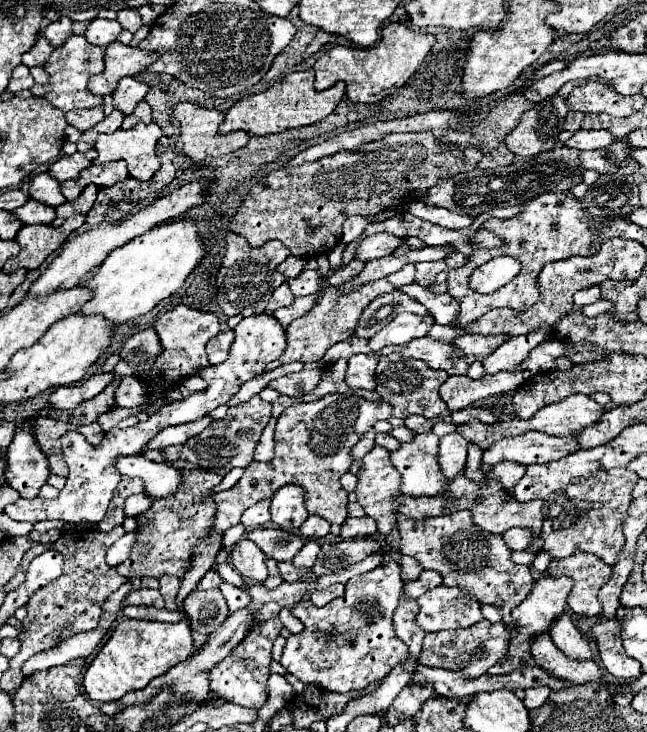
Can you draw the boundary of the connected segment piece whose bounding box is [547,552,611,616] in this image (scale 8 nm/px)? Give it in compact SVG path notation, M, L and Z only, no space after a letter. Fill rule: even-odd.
M575 552L569 558L553 558L547 572L549 576L573 578L573 588L569 592L569 608L573 612L583 616L601 614L597 592L611 578L611 566L599 558L593 558L593 554Z

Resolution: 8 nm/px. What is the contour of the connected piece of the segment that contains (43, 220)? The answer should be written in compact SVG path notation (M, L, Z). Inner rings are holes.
M29 198L23 206L13 210L15 218L19 218L23 224L51 224L55 220L55 208L37 202Z

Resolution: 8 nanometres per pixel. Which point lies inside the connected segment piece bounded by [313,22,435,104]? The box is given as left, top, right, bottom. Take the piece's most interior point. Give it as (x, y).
(399, 53)

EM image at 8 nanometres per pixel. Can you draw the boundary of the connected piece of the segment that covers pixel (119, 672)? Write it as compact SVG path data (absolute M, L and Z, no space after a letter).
M125 620L121 622L95 660L89 664L83 688L91 700L111 702L119 700L131 690L145 688L155 676L165 674L171 666L187 660L195 652L189 622L165 624L159 621Z

